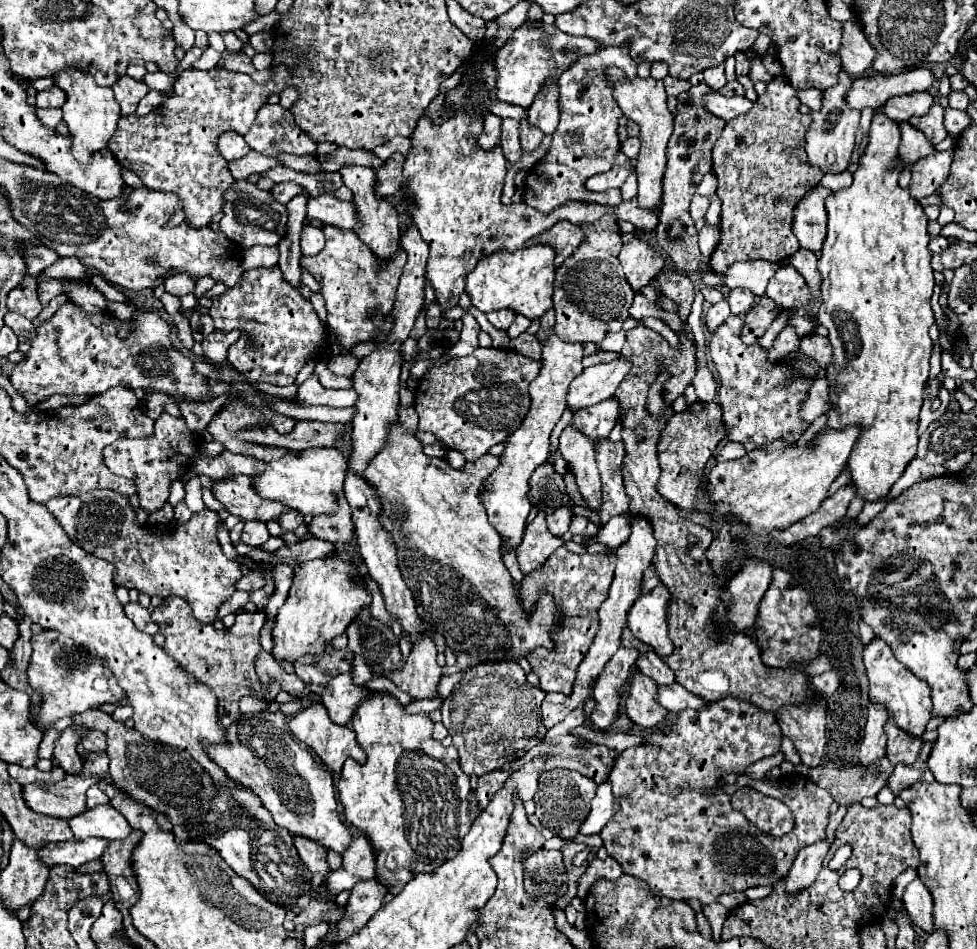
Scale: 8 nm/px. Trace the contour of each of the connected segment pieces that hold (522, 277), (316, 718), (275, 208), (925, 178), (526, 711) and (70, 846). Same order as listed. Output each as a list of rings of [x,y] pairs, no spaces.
[[[542,243],[518,251],[498,251],[498,255],[488,255],[476,263],[474,271],[466,277],[466,293],[472,305],[484,313],[512,309],[528,319],[538,319],[552,307],[554,273],[554,249],[542,247]]]
[[[312,703],[310,707],[298,711],[288,721],[288,727],[296,739],[304,741],[308,747],[312,747],[316,751],[316,755],[324,761],[324,765],[334,773],[340,773],[340,769],[348,757],[354,757],[358,763],[364,763],[364,759],[366,759],[364,749],[358,747],[358,743],[356,743],[354,731],[346,725],[336,725],[332,719],[328,719],[328,711],[322,707],[322,703]]]
[[[236,181],[224,195],[226,205],[224,205],[224,217],[220,221],[220,231],[236,241],[242,249],[254,247],[254,245],[278,245],[282,239],[284,225],[286,225],[286,207],[280,205],[278,201],[272,199],[270,193],[264,193],[256,185],[248,181]]]
[[[952,151],[944,153],[932,153],[912,165],[912,181],[910,181],[910,193],[916,199],[928,197],[942,187],[942,183],[950,177],[950,165],[952,165]]]
[[[484,663],[476,665],[464,671],[464,679],[458,683],[454,693],[444,699],[442,705],[442,723],[448,727],[452,735],[452,743],[456,745],[460,753],[460,765],[462,771],[468,775],[484,775],[498,767],[502,767],[508,761],[514,761],[522,757],[530,747],[538,745],[546,737],[546,727],[542,725],[542,699],[544,691],[538,687],[532,687],[526,681],[526,675],[518,663]]]
[[[70,839],[66,843],[48,843],[42,849],[42,861],[52,867],[62,863],[80,867],[84,863],[100,859],[108,845],[110,845],[108,839],[84,839],[84,841]]]

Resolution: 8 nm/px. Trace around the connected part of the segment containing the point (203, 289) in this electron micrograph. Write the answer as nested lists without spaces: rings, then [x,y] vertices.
[[[205,276],[196,281],[194,295],[196,300],[203,297],[203,295],[215,285],[215,281],[210,276]]]

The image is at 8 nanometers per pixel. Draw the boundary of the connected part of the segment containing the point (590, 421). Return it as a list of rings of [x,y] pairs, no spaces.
[[[610,397],[602,403],[596,403],[594,407],[584,407],[584,411],[574,411],[572,425],[580,429],[584,435],[588,435],[594,443],[608,437],[608,433],[614,429],[620,415],[618,399]]]

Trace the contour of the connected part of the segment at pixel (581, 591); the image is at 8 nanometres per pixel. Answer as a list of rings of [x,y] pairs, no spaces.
[[[560,547],[548,557],[548,561],[540,569],[532,571],[522,579],[524,603],[532,605],[534,597],[548,591],[556,597],[556,603],[566,615],[560,631],[554,635],[554,651],[546,653],[546,649],[536,649],[526,657],[532,665],[532,671],[540,677],[540,687],[544,691],[560,691],[570,695],[572,683],[576,679],[576,669],[584,659],[594,635],[598,633],[598,607],[606,601],[608,587],[614,579],[614,567],[614,555],[576,555],[570,553],[566,547]]]

